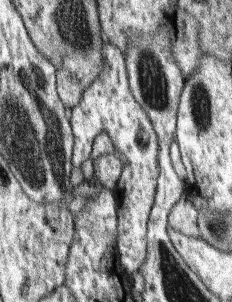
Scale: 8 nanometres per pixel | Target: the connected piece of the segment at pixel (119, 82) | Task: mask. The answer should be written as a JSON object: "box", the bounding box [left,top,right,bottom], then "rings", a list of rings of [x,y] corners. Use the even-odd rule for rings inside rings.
{"box":[69,77,160,275],"rings":[[[101,77],[85,88],[77,105],[69,109],[70,124],[74,135],[72,165],[81,167],[89,161],[91,146],[99,133],[107,133],[114,151],[125,157],[117,194],[117,252],[119,264],[131,275],[143,264],[147,252],[147,222],[154,204],[160,163],[159,142],[148,113],[133,97],[128,77]]]}

